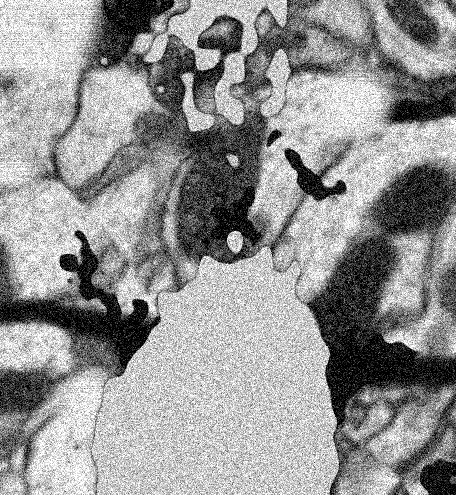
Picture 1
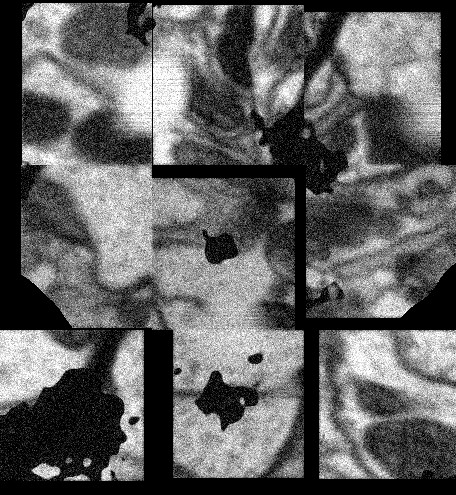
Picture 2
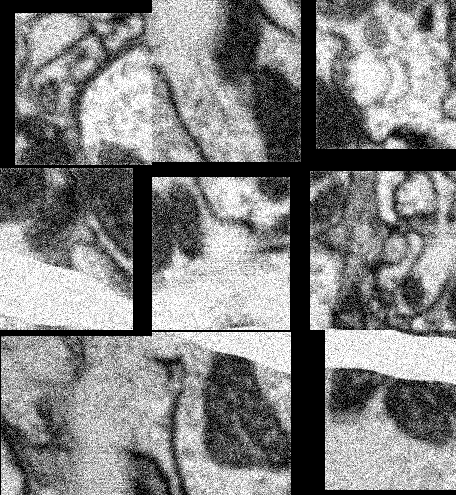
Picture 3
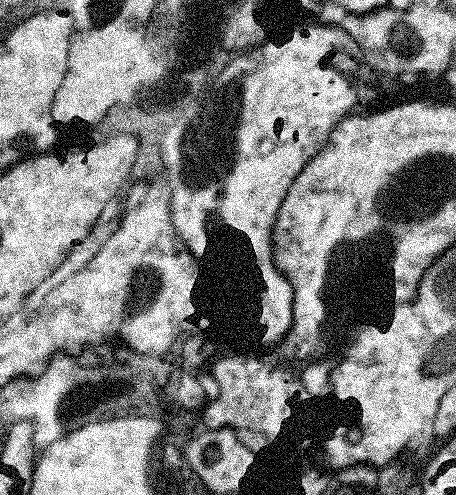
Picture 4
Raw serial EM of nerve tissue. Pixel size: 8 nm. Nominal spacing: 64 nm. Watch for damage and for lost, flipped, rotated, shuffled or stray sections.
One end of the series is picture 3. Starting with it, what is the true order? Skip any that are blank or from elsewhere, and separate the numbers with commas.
3, 1, 2, 4

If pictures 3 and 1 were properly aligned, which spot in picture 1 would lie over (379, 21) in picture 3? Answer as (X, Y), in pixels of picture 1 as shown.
(454, 335)

